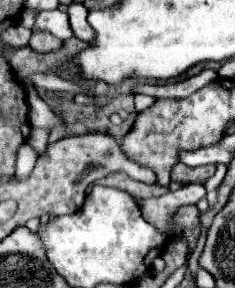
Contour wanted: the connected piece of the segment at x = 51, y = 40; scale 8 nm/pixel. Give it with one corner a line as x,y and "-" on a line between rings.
32,31
30,43
28,43
34,51
38,53
48,53
48,51
56,51
62,47
62,41
58,41
56,37
52,37
50,33
44,31

